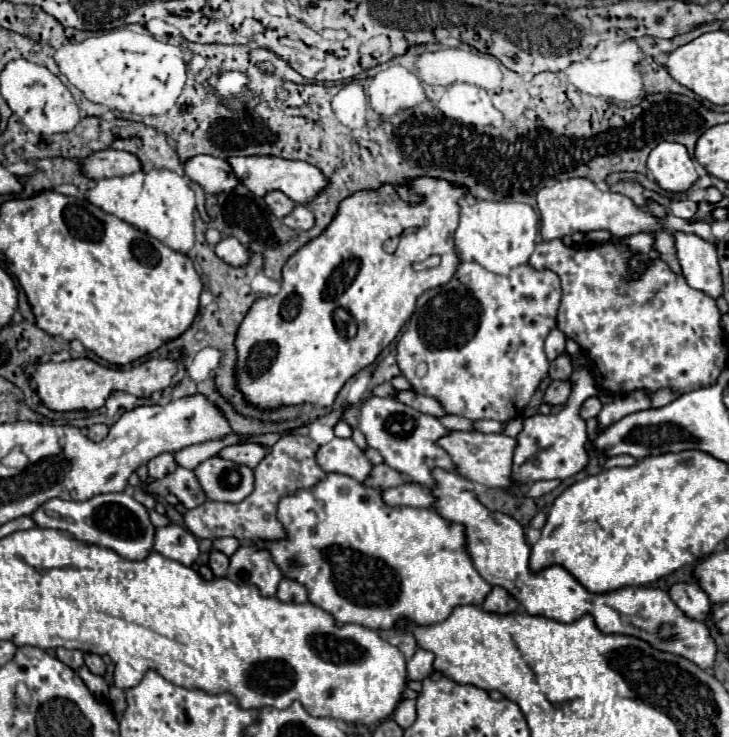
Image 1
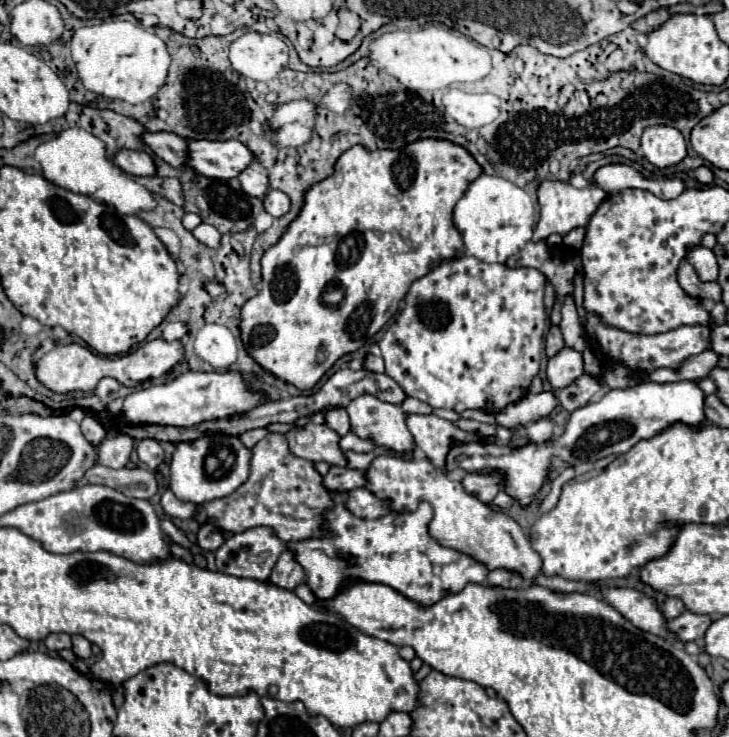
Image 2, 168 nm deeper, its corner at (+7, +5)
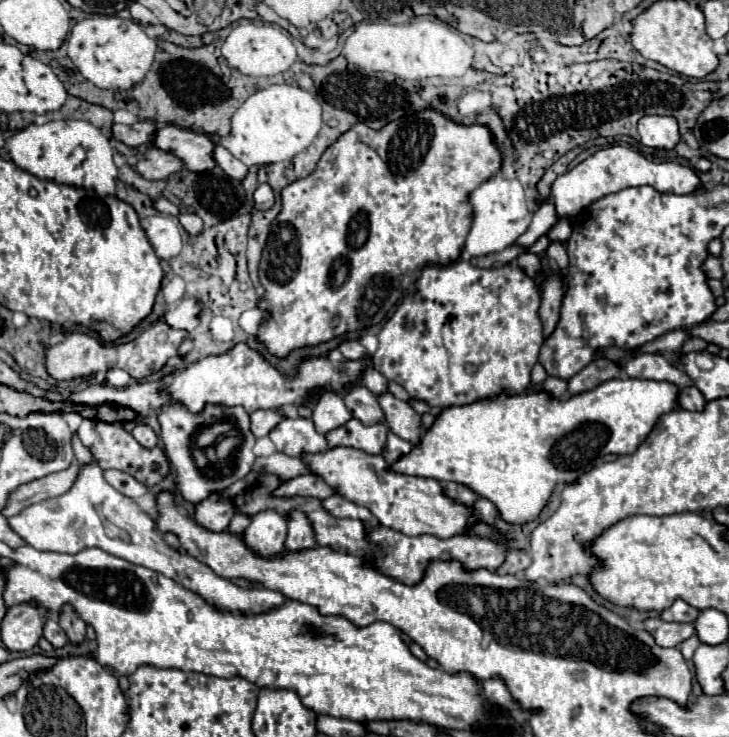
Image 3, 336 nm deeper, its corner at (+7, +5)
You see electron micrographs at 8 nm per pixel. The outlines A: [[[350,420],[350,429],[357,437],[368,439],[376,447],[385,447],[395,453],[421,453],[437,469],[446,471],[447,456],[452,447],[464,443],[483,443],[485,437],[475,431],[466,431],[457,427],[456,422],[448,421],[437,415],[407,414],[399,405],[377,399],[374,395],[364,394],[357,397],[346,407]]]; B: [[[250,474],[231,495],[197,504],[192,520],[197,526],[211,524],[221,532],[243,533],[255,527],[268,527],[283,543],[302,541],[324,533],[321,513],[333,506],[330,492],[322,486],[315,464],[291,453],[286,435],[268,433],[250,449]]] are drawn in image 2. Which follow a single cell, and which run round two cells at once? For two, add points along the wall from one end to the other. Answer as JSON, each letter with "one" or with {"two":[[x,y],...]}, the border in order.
{"A":{"two":[[407,414],[405,419],[406,426],[413,437],[417,450]]},"B":"one"}

